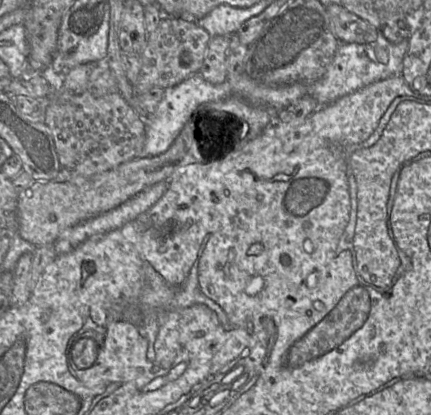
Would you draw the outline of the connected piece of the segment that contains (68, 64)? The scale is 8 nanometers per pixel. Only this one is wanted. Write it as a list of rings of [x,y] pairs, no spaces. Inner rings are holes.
[[[105,16],[98,31],[81,41],[72,55],[65,60],[65,71],[77,65],[106,59],[108,48],[109,16]]]

